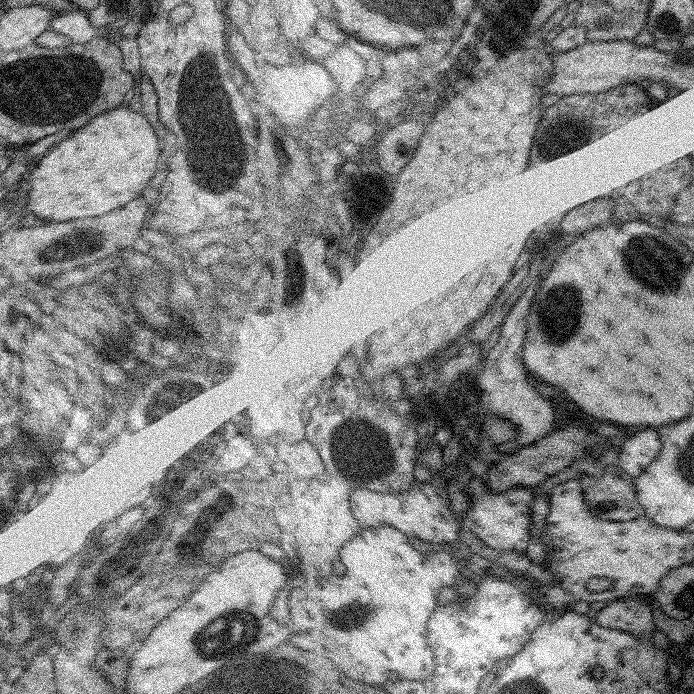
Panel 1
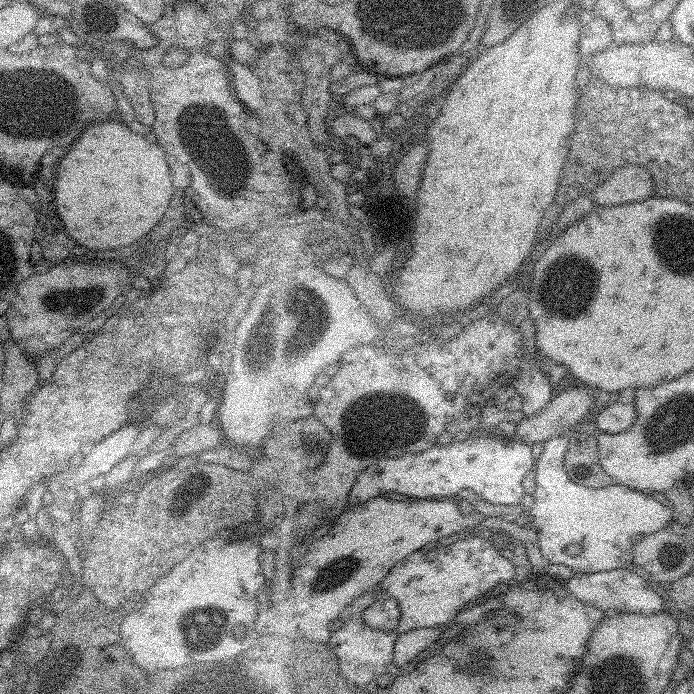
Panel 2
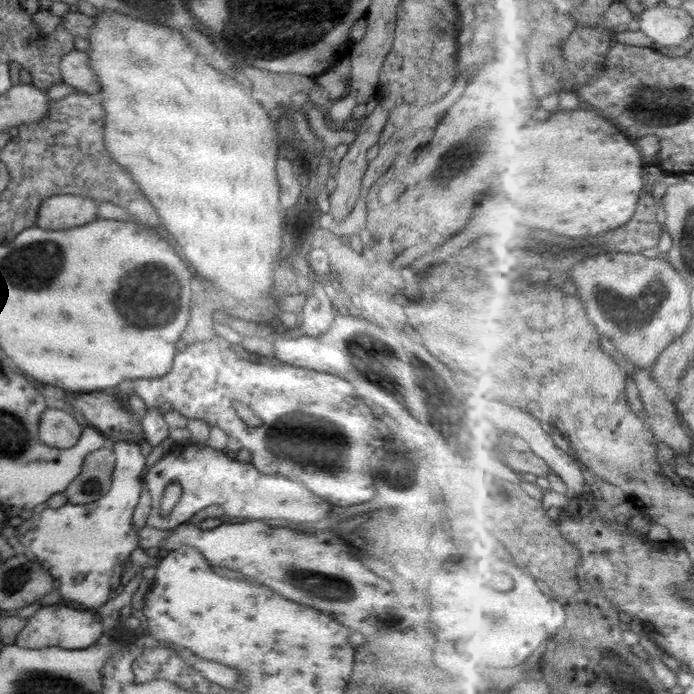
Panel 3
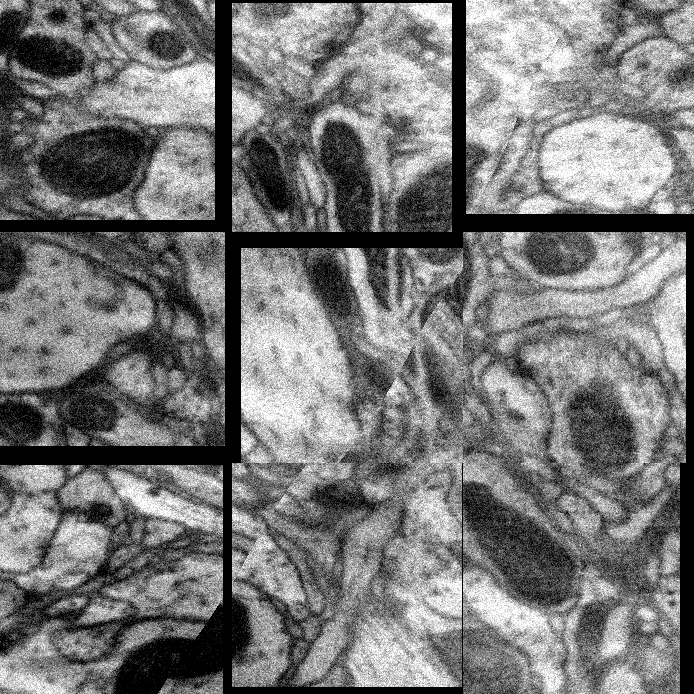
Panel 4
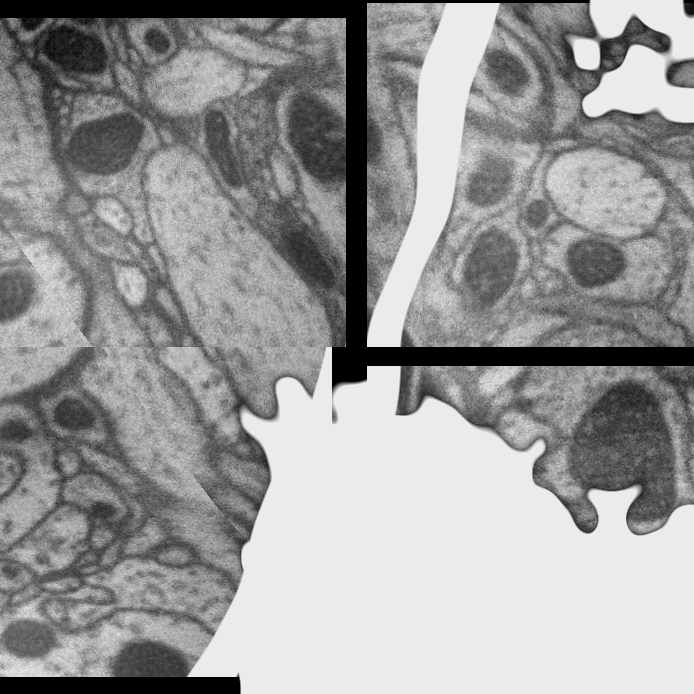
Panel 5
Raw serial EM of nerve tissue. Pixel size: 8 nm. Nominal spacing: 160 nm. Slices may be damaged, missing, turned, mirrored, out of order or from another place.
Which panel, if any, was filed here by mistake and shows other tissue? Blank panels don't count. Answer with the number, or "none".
none

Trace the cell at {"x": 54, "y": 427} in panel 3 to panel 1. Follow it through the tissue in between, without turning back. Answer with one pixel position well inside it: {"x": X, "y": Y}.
{"x": 639, "y": 453}

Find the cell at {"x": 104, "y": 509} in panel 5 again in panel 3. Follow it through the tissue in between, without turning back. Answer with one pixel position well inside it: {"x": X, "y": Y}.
{"x": 94, "y": 481}

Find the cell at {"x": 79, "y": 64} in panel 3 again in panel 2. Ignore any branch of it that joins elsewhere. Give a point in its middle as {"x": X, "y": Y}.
{"x": 597, "y": 37}

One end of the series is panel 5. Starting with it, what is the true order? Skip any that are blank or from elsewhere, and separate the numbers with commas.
5, 4, 1, 2, 3

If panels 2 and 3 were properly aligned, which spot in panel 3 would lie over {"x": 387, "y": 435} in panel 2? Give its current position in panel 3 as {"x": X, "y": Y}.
{"x": 307, "y": 458}

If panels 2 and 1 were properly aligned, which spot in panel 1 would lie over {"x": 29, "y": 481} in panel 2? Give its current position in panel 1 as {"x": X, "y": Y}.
{"x": 26, "y": 485}

